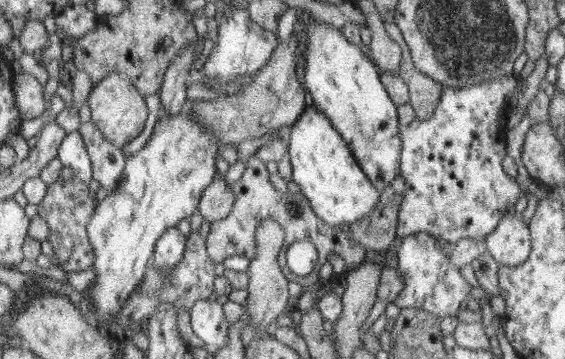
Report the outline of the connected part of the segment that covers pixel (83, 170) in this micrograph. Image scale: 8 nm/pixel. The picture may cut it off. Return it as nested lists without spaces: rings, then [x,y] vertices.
[[[78,130],[63,138],[57,150],[57,157],[63,166],[72,170],[76,179],[87,184],[92,179],[91,160]]]

